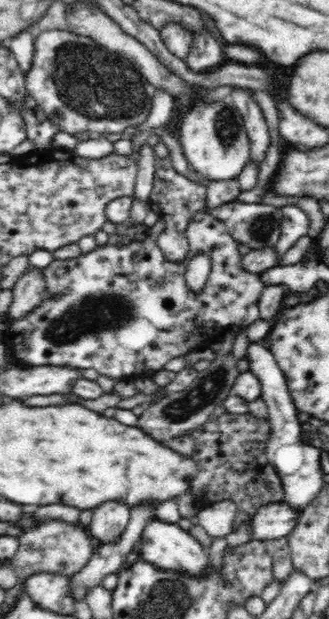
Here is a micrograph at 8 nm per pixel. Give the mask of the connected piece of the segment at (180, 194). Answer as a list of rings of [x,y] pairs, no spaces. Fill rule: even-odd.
[[[157,158],[154,170],[154,186],[148,200],[149,208],[164,222],[165,229],[158,235],[156,243],[168,261],[181,263],[189,253],[186,232],[196,213],[208,211],[206,204],[207,188],[200,183],[190,181],[172,167],[170,158]]]

